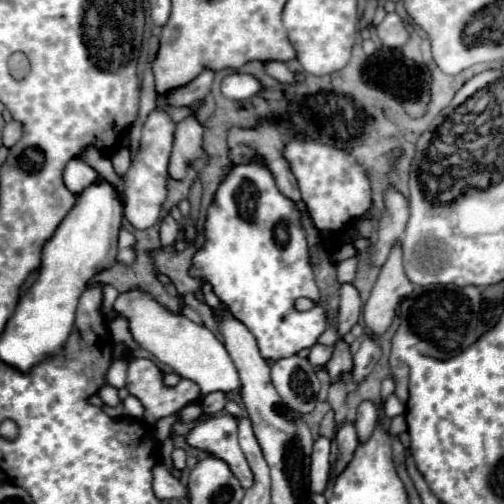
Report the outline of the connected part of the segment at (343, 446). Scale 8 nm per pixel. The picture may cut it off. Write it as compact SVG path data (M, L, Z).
M342 424L342 428L338 430L338 436L336 436L336 442L338 442L336 472L340 474L350 464L350 458L352 458L356 446L358 446L358 438L356 438L354 424Z

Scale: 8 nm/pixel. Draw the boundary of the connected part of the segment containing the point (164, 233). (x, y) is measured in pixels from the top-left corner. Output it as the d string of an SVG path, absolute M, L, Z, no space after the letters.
M166 216L164 222L162 222L162 228L160 228L160 242L162 246L172 246L176 242L176 234L178 234L178 224L172 216Z

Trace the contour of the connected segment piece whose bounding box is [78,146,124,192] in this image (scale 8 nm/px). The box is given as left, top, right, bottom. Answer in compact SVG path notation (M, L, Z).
M86 146L86 150L82 150L82 154L78 154L78 156L80 156L86 164L90 164L100 176L104 176L110 184L114 184L120 192L124 190L124 184L122 184L120 176L114 172L110 158L102 156L100 150L94 150L94 146Z

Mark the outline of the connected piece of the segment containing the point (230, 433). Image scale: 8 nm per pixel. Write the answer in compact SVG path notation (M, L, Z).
M218 416L218 418L200 418L196 426L188 434L188 442L194 448L206 450L216 458L222 458L234 476L240 480L242 488L250 488L254 484L252 470L238 446L236 438L236 420L232 416Z

